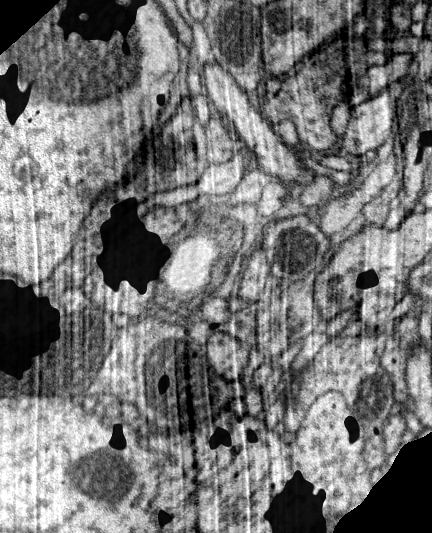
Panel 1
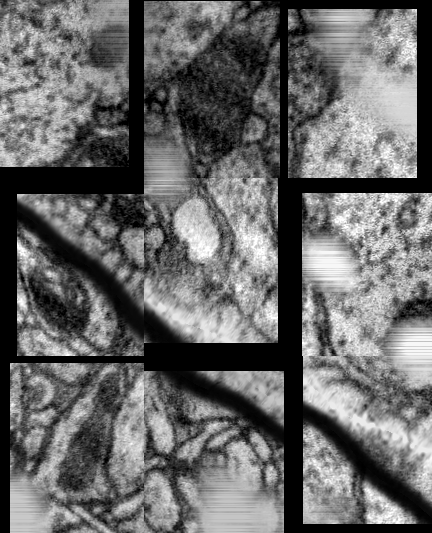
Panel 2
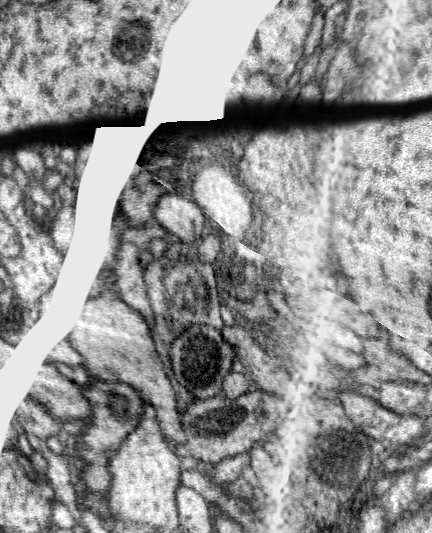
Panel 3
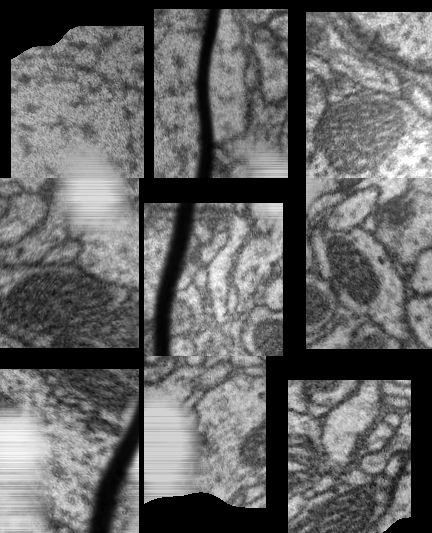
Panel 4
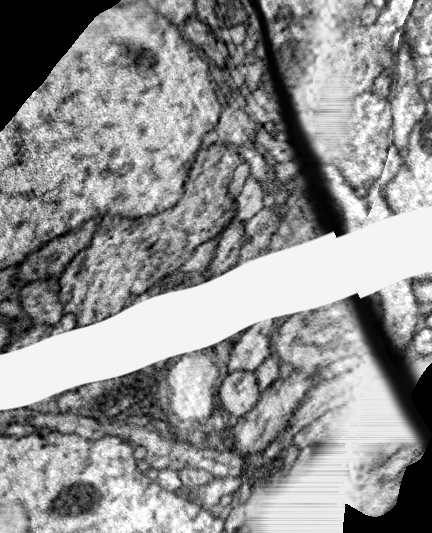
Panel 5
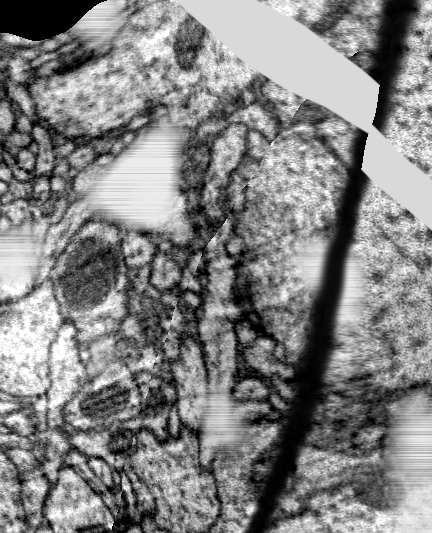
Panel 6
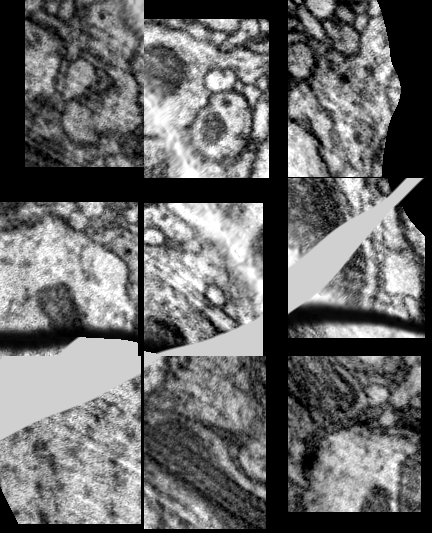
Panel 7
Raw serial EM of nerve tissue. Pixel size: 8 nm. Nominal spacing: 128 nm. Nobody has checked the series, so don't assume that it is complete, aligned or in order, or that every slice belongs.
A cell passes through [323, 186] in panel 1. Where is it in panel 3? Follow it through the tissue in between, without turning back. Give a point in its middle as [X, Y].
[235, 384]

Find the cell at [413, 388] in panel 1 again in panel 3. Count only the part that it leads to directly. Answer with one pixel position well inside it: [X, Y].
[59, 396]

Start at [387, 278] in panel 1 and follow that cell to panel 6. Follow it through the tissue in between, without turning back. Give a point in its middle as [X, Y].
[87, 530]

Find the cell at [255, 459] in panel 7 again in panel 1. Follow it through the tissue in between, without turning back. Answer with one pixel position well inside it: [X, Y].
[73, 299]

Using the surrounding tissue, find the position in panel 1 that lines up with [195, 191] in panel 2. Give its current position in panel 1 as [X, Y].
[156, 306]

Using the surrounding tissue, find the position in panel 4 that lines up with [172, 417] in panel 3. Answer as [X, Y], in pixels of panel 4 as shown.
[365, 306]

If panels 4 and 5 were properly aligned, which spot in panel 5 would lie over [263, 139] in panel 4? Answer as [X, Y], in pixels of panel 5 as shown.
[230, 114]

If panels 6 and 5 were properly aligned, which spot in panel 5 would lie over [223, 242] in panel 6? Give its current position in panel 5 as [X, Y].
[208, 266]

